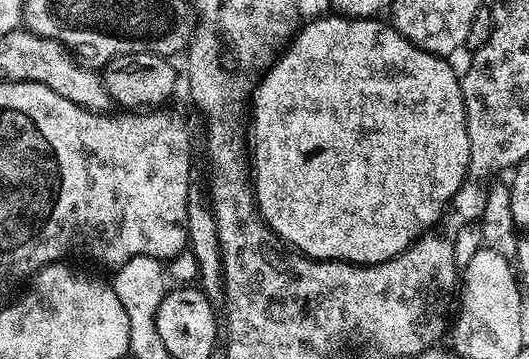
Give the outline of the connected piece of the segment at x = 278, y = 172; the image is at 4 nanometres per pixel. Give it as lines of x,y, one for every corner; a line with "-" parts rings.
331,16
320,17
308,26
305,24
292,38
288,48
265,72
268,74
264,82
255,86
250,101
250,153
254,158
256,207
266,224
276,232
277,238
305,257
314,257
317,261
351,261
354,265
371,267
385,259
394,259
423,233
433,228
444,216
454,191
458,191
468,176
470,139
464,114
464,96
460,90
460,77
447,65
449,62
445,58
419,49
387,20

